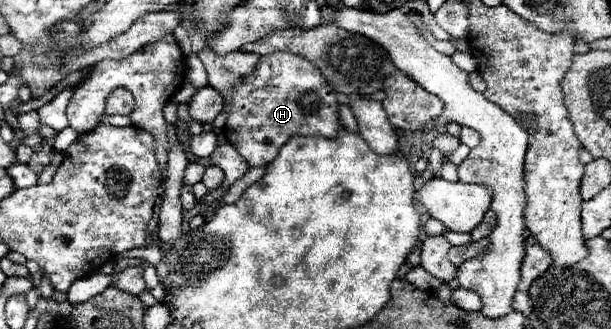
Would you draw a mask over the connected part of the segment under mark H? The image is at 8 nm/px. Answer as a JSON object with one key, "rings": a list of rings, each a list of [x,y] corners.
{"rings":[[[272,53],[258,59],[252,75],[234,83],[224,133],[250,167],[264,167],[292,135],[334,137],[338,127],[338,101],[322,73],[304,57]]]}

